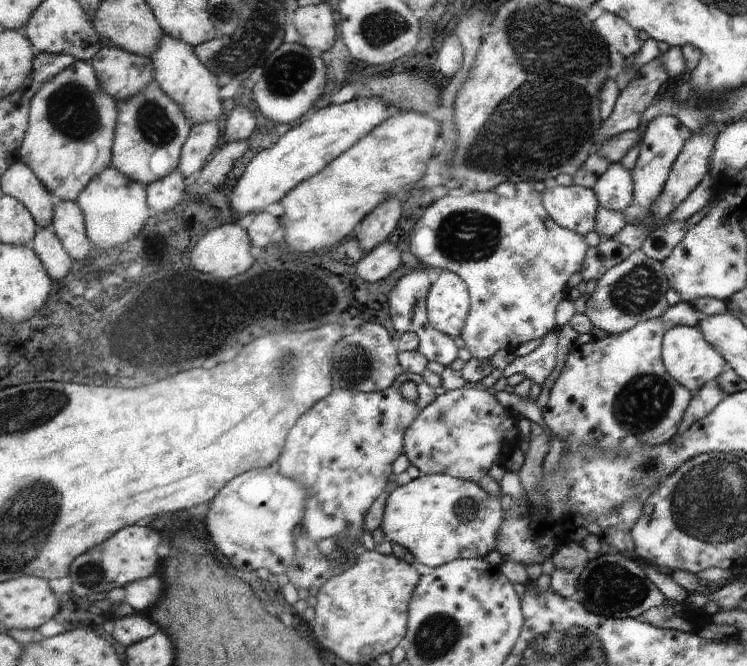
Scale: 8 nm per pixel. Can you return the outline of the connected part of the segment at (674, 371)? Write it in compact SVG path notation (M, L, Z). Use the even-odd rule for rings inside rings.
M669 326L665 336L663 336L663 348L661 348L661 356L663 356L663 364L669 370L669 374L683 384L687 390L697 392L699 388L703 388L709 382L715 382L717 376L721 374L723 368L723 356L705 340L703 332L699 328L691 328L691 326Z

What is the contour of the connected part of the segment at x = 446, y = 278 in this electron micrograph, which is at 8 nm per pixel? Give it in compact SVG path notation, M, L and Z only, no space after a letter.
M443 272L427 296L427 316L439 332L457 338L465 332L471 316L471 290L453 272Z

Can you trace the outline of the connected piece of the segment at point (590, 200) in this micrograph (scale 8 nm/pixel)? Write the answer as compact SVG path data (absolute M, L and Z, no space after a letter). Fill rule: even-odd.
M553 186L541 192L543 208L563 228L577 232L579 236L591 236L593 220L597 220L595 208L597 194L581 186Z

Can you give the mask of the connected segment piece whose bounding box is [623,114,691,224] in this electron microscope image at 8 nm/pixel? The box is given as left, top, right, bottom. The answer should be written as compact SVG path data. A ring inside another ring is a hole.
M673 114L671 116L657 116L657 118L649 120L649 124L643 132L643 140L639 144L637 162L631 170L633 182L635 182L635 186L633 186L635 200L631 200L631 206L623 210L627 224L645 224L645 222L651 222L655 218L657 202L665 192L665 182L673 170L673 162L677 160L675 156L679 156L677 152L681 152L679 148L683 148L687 138L691 138L691 132Z

